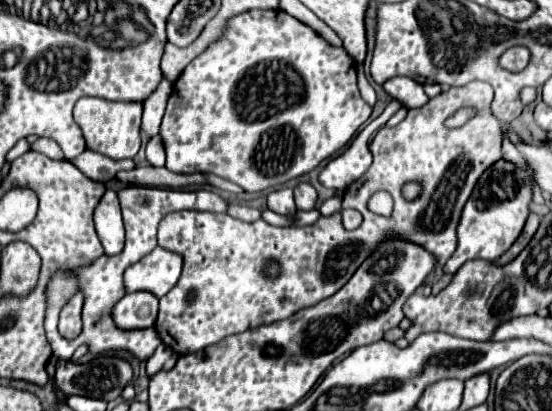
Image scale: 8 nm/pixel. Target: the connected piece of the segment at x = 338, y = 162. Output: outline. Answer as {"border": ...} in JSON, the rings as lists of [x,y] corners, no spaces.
{"border":[[[391,100],[387,104],[387,108],[383,110],[383,114],[369,122],[359,136],[353,140],[353,144],[335,160],[331,160],[325,170],[321,172],[321,184],[325,188],[333,188],[333,190],[347,190],[349,184],[353,184],[361,174],[367,172],[369,164],[371,164],[371,152],[369,152],[369,138],[373,132],[377,132],[381,126],[385,126],[385,122],[399,110],[403,108],[403,104],[399,100]]]}

